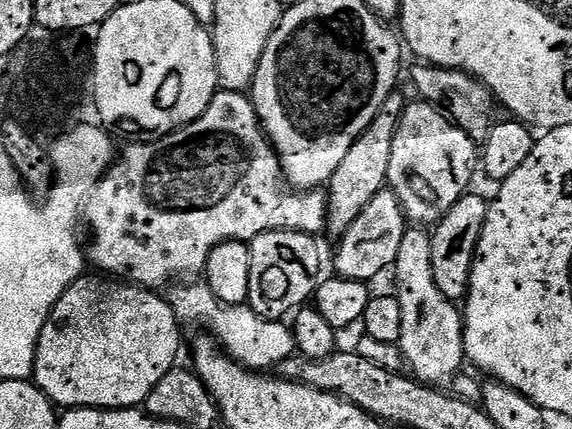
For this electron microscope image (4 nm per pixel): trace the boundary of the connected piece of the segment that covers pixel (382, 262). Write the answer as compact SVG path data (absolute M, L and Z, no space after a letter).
M391 190L374 194L374 198L366 202L362 214L358 214L358 218L350 226L350 230L339 237L340 249L336 252L335 275L342 280L372 282L375 276L382 275L387 268L389 271L396 263L398 249L402 247L402 238L409 227L402 206Z

